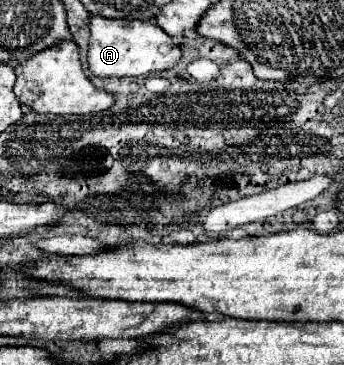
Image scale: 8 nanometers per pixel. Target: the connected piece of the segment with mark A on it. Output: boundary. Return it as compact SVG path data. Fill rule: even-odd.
M89 16L89 52L87 66L95 76L145 76L173 68L181 58L181 48L173 44L157 24L143 20L115 20Z

